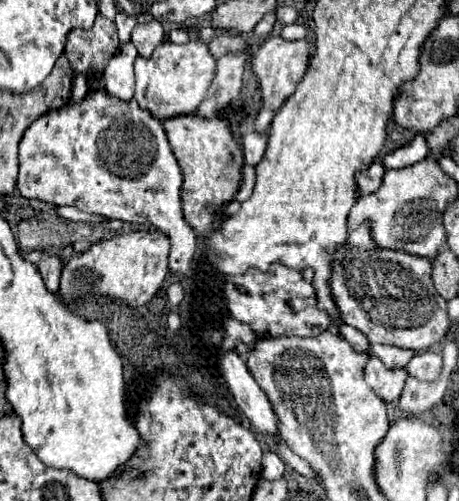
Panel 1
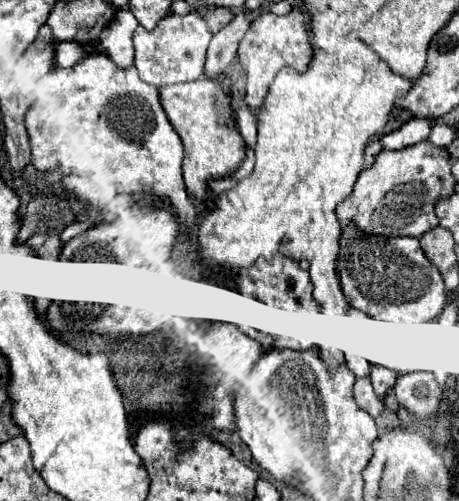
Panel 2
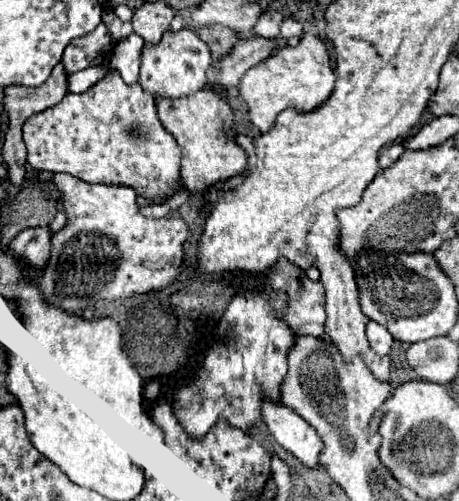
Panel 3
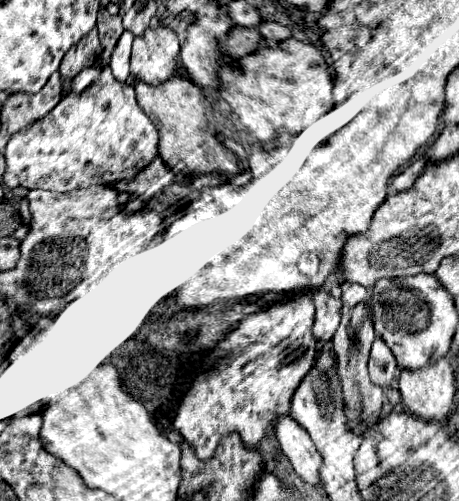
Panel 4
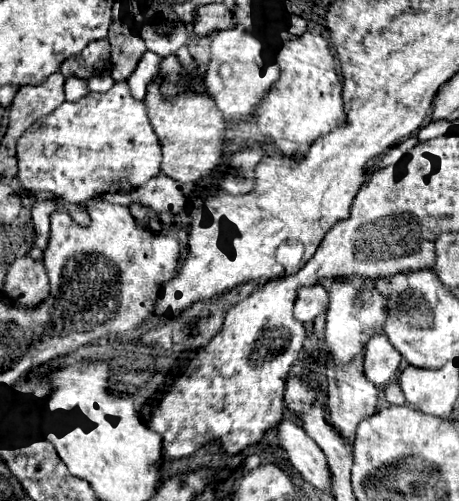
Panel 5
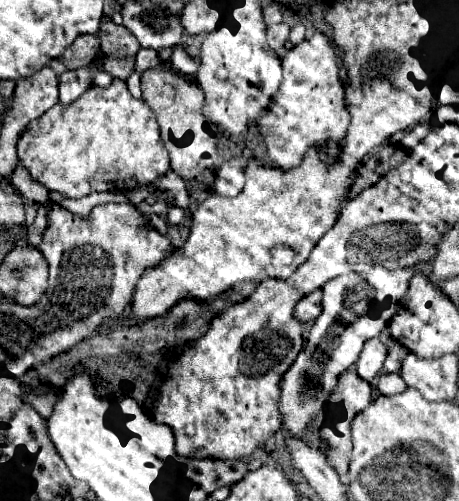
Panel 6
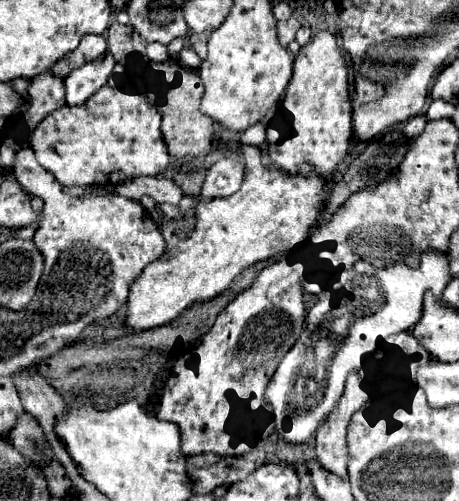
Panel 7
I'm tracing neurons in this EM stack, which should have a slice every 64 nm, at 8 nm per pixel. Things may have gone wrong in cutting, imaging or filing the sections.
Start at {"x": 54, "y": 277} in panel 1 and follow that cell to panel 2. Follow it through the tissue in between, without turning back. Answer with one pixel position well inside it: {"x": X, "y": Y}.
{"x": 47, "y": 247}

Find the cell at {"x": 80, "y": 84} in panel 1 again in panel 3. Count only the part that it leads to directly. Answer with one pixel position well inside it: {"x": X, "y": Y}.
{"x": 79, "y": 83}

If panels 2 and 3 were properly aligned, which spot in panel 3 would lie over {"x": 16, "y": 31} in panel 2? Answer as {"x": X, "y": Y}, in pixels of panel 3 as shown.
{"x": 34, "y": 67}

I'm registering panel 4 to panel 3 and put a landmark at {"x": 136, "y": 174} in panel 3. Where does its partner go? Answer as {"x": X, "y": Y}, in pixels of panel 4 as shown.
{"x": 115, "y": 175}

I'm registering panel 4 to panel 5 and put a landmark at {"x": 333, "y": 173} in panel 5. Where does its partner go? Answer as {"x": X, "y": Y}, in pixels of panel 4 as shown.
{"x": 341, "y": 188}

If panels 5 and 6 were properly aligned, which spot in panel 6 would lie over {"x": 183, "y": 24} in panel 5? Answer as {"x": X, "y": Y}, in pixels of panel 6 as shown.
{"x": 176, "y": 22}

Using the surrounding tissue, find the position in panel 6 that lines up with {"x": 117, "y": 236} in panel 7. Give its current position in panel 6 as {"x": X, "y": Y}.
{"x": 117, "y": 237}

